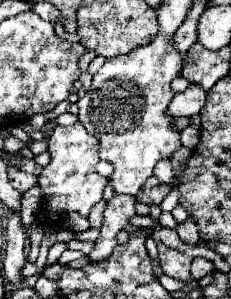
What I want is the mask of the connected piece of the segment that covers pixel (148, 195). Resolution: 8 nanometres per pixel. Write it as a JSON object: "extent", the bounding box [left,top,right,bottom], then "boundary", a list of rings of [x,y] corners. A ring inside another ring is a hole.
{"extent":[136,176,170,206],"boundary":[[[152,176],[152,178],[146,182],[146,186],[142,186],[142,190],[138,192],[136,200],[142,202],[142,204],[148,204],[148,206],[160,204],[160,202],[166,198],[168,192],[170,192],[170,184],[162,184],[162,182],[158,182],[156,176]]]}

